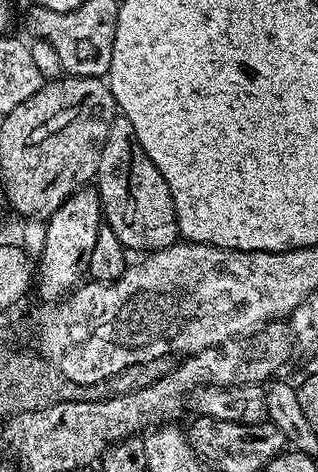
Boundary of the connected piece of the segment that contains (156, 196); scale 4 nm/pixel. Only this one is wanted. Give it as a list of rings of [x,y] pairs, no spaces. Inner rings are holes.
[[[115,115],[108,130],[108,138],[100,154],[96,187],[102,200],[104,224],[111,228],[125,249],[131,253],[149,254],[179,243],[172,190],[168,190],[168,182],[164,182],[164,174],[156,170],[152,158],[144,154],[136,138],[136,130],[132,130],[132,122],[128,122],[124,115]]]

